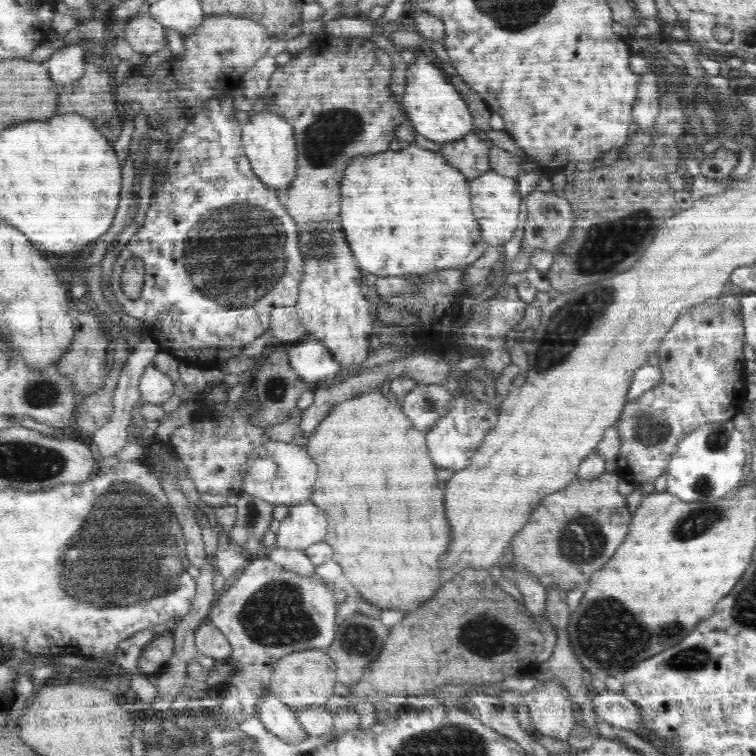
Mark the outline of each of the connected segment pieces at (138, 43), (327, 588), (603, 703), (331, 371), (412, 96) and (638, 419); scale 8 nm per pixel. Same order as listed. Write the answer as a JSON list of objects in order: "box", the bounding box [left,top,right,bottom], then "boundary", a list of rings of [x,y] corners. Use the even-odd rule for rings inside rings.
[{"box":[125,15,166,55],"boundary":[[[136,15],[125,23],[125,39],[132,48],[147,55],[166,46],[166,27],[152,15]]]},{"box":[207,554,347,723],"boundary":[[[262,554],[247,562],[239,578],[227,585],[224,594],[218,595],[207,621],[219,628],[232,645],[232,653],[228,659],[238,661],[236,674],[232,678],[226,678],[222,684],[225,691],[221,694],[223,698],[219,707],[228,721],[241,723],[255,716],[255,706],[271,685],[272,671],[279,658],[301,650],[326,650],[332,644],[337,632],[336,606],[344,607],[344,598],[347,598],[347,594],[334,585],[317,574],[314,578],[305,578],[286,570]]]},{"box":[591,691,642,730],"boundary":[[[604,691],[591,700],[600,718],[612,726],[624,730],[638,730],[642,726],[642,715],[638,704],[628,700],[623,692]]]},{"box":[286,336,342,387],"boundary":[[[306,336],[306,340],[296,342],[286,351],[294,373],[314,387],[321,382],[334,379],[342,368],[329,350],[314,337]]]},{"box":[402,49,475,144],"boundary":[[[425,49],[417,51],[414,62],[408,64],[406,68],[406,85],[402,104],[406,108],[408,118],[412,120],[414,132],[419,140],[434,140],[434,142],[440,142],[440,144],[448,143],[472,133],[475,129],[468,105],[450,82],[449,72],[439,64],[434,55]]]},{"box":[615,300,749,488],"boundary":[[[717,300],[695,305],[678,318],[672,329],[664,336],[660,348],[655,350],[660,361],[662,382],[636,400],[628,401],[615,423],[622,442],[617,458],[617,474],[620,478],[633,484],[645,484],[647,488],[652,487],[656,479],[667,472],[670,457],[690,432],[706,423],[731,420],[742,411],[743,405],[749,400],[746,395],[746,359],[742,351],[744,344],[745,329],[740,312],[727,308]]]}]

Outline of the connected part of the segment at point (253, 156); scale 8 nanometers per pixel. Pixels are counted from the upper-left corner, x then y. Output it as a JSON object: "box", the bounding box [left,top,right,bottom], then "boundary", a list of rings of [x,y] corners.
{"box":[241,110,297,197],"boundary":[[[265,110],[250,113],[248,122],[241,126],[241,141],[245,155],[256,176],[279,196],[285,197],[297,173],[297,146],[292,126],[281,116]]]}

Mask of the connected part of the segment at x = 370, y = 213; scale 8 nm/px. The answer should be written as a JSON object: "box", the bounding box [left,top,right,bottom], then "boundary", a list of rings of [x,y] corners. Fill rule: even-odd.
{"box":[339,145,488,277],"boundary":[[[398,145],[398,148],[390,148],[388,152],[381,152],[368,155],[358,155],[352,157],[348,168],[346,168],[346,174],[344,174],[344,180],[342,180],[342,216],[339,220],[344,228],[344,236],[348,240],[347,244],[350,244],[351,251],[356,259],[357,265],[360,270],[376,274],[379,277],[402,277],[409,274],[423,275],[424,272],[439,271],[442,269],[450,268],[462,268],[465,269],[468,264],[472,264],[477,258],[480,258],[488,244],[484,242],[481,237],[481,228],[478,226],[478,221],[473,213],[473,208],[470,208],[470,190],[468,190],[468,180],[456,170],[452,168],[446,158],[440,154],[440,152],[430,152],[430,150],[422,150],[418,146],[408,146],[404,148],[403,145]]]}

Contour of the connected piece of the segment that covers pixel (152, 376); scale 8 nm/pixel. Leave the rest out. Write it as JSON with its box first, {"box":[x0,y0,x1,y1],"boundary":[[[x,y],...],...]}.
{"box":[139,365,174,404],"boundary":[[[149,365],[139,381],[140,398],[143,404],[162,404],[173,395],[174,381]]]}

